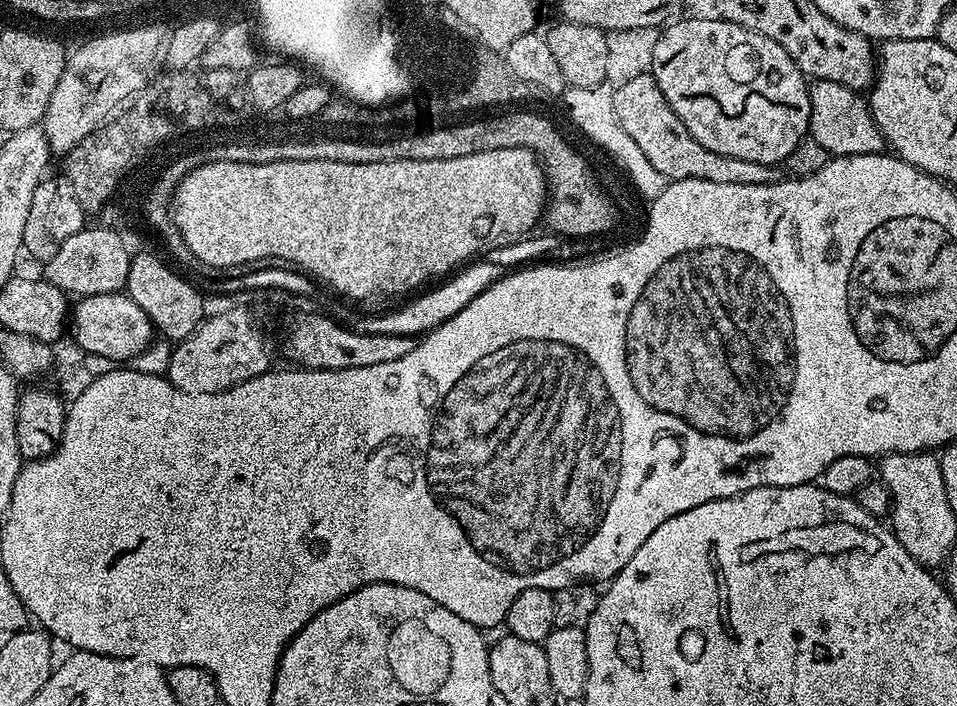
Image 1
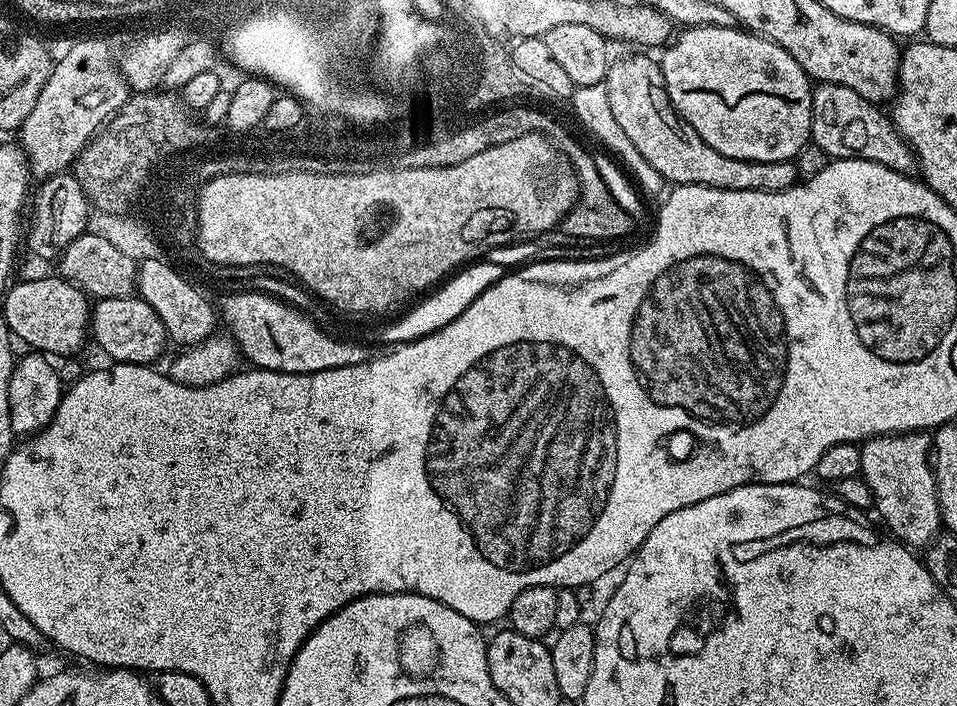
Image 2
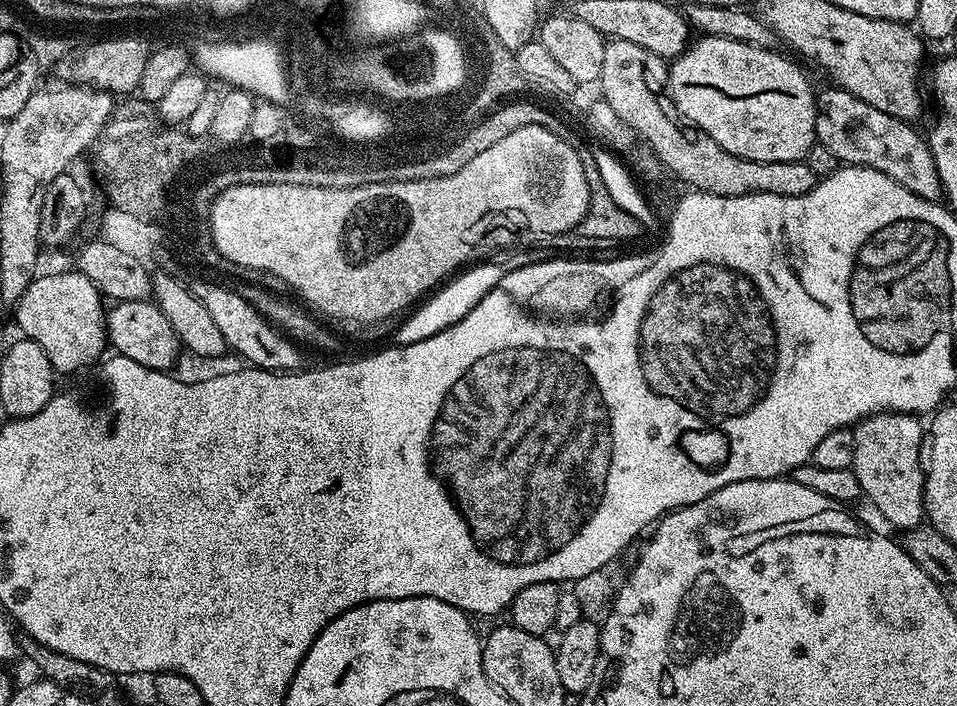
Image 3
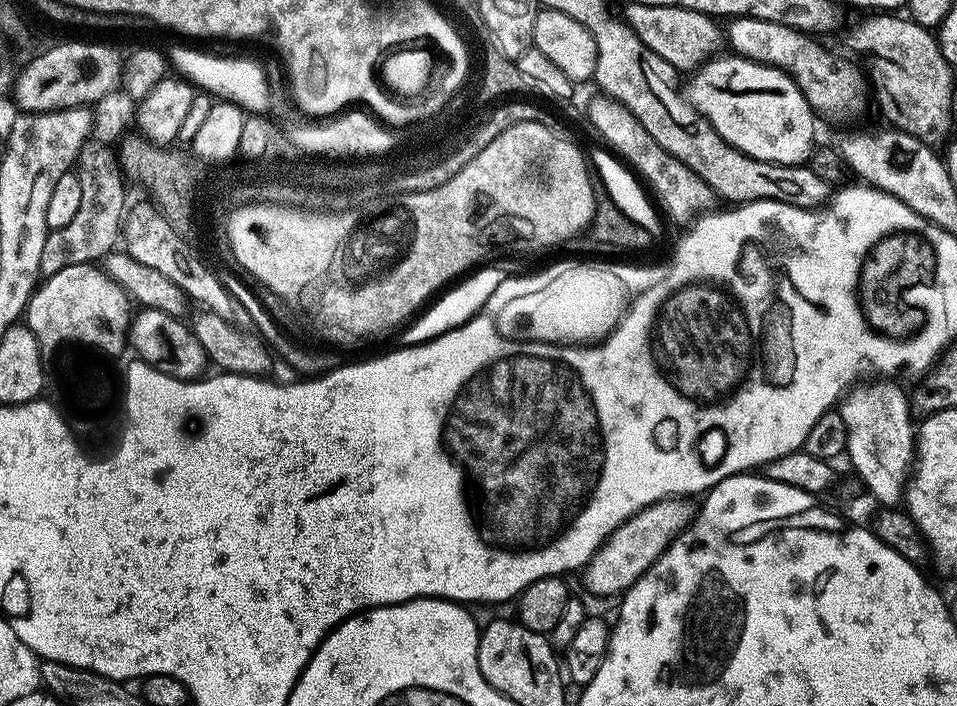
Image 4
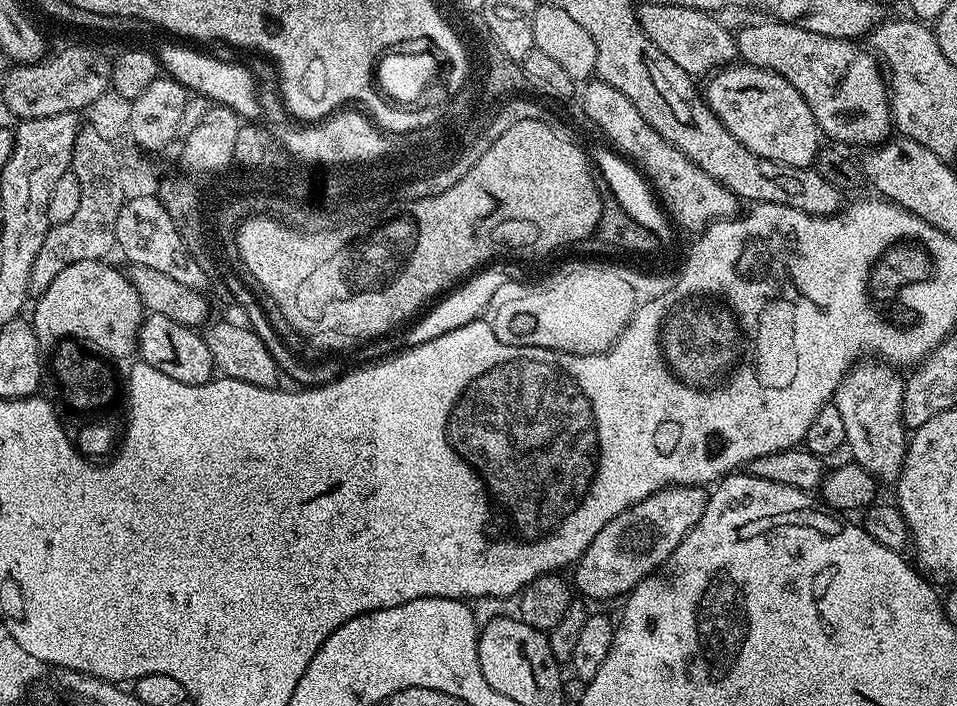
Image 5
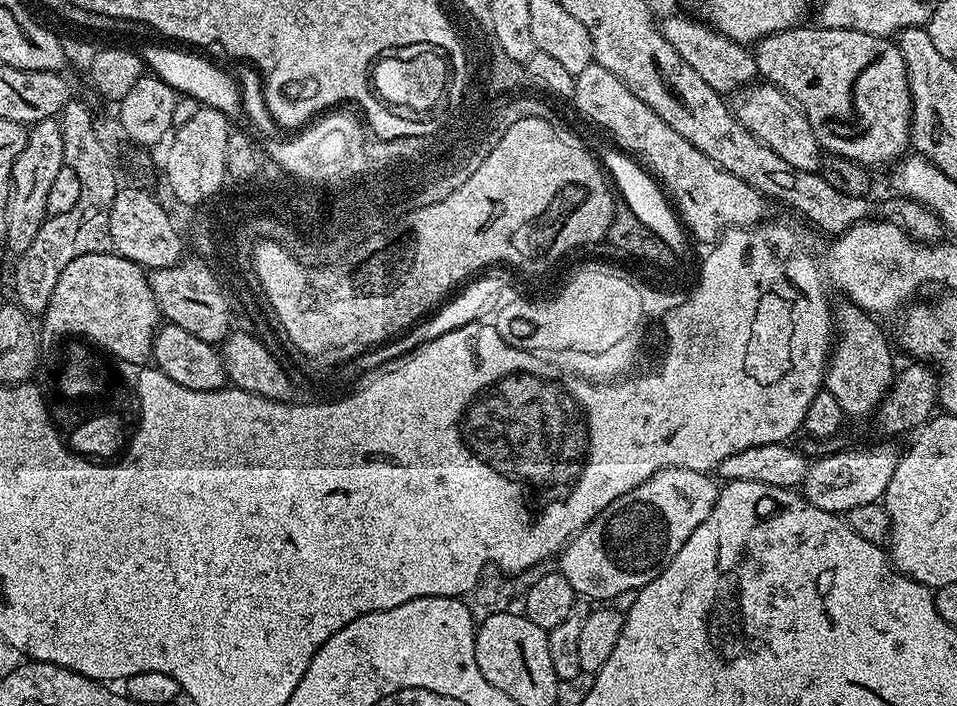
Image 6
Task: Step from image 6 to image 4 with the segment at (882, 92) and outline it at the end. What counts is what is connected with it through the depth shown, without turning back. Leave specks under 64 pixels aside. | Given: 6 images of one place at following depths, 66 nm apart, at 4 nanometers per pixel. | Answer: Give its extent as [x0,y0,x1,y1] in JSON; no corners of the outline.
[726,16,866,113]

